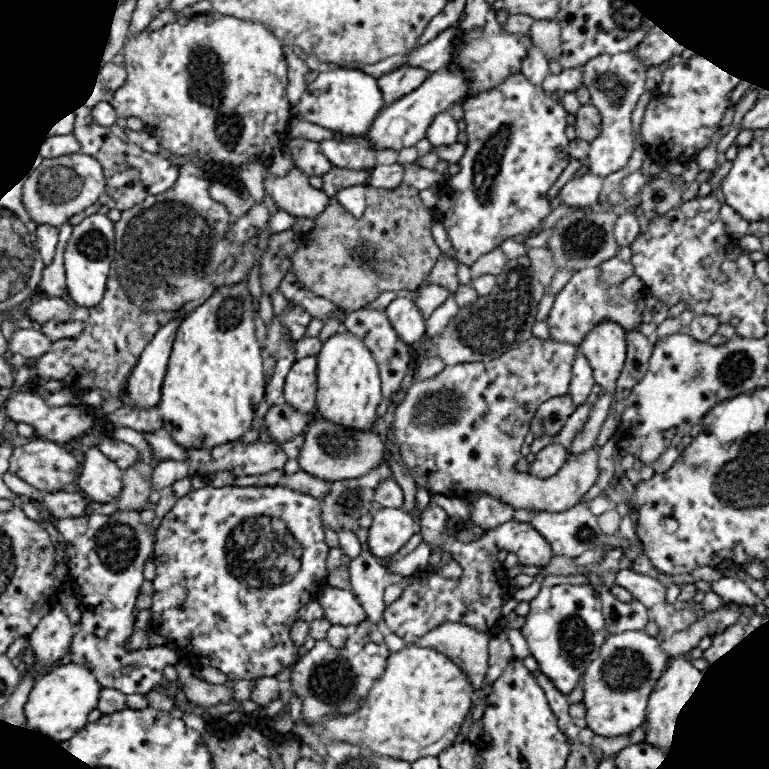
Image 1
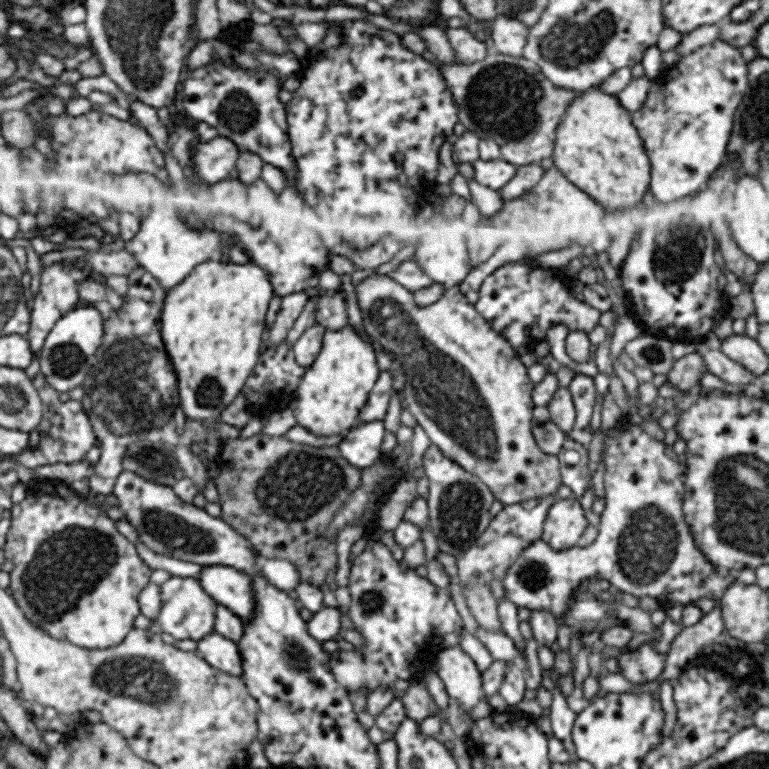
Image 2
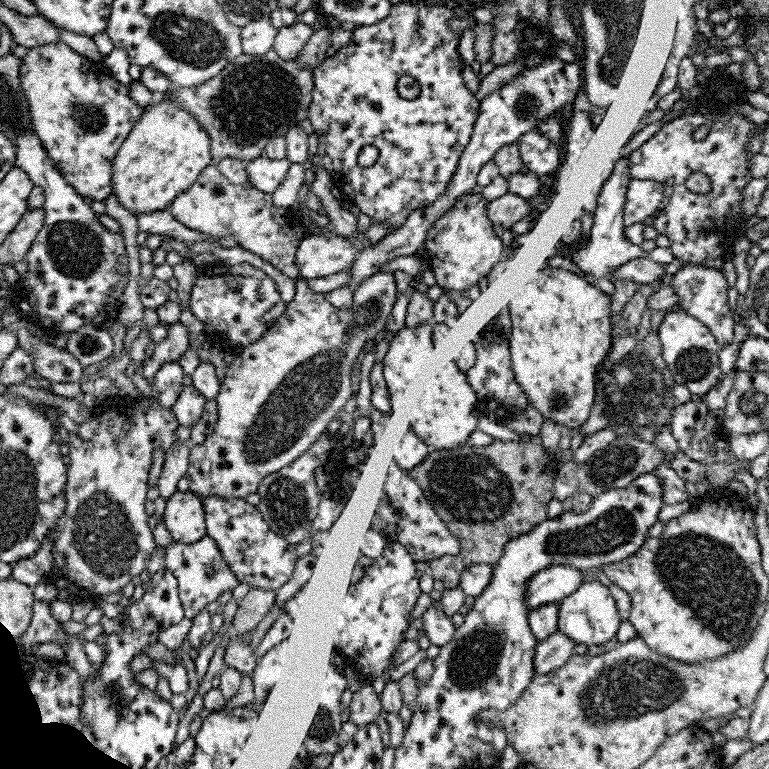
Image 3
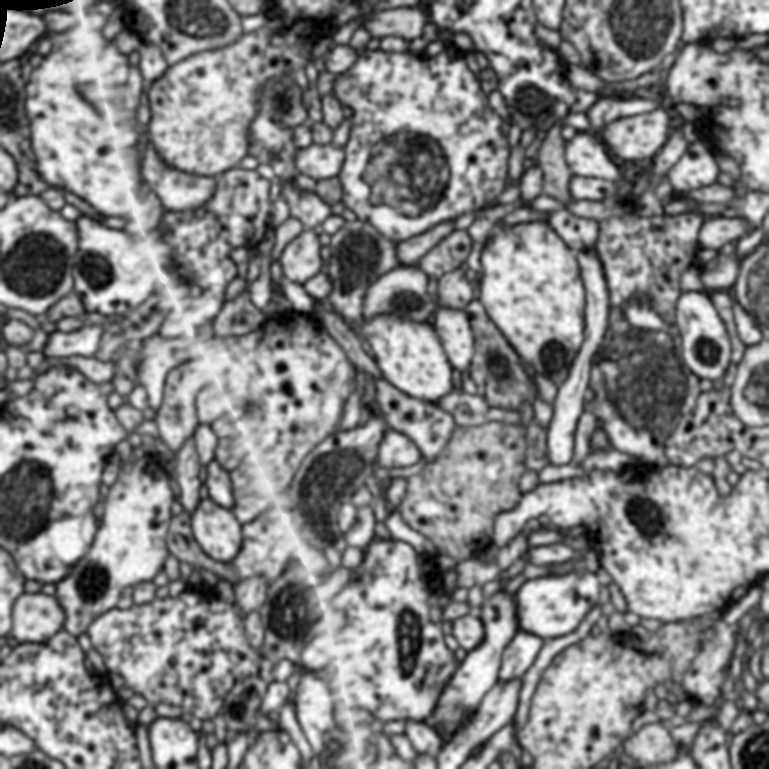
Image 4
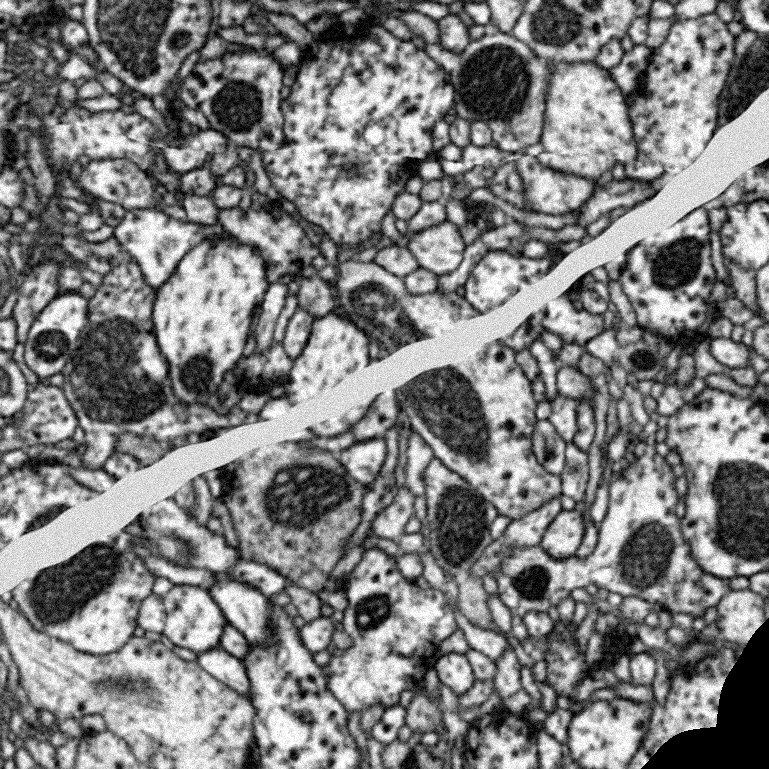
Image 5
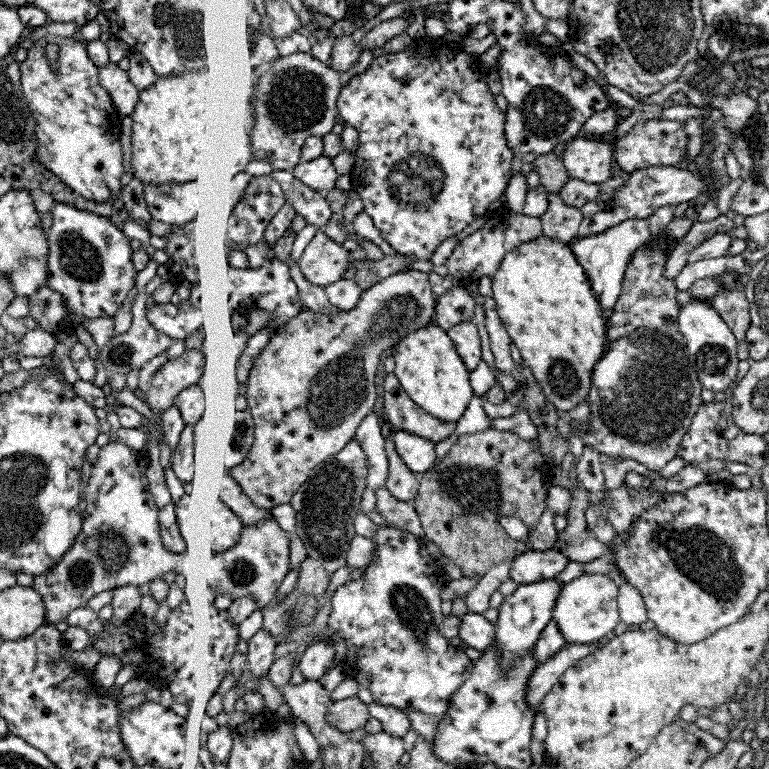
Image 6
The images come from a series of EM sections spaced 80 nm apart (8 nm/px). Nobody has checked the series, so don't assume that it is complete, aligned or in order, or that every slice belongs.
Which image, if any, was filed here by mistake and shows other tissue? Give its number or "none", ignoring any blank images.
none

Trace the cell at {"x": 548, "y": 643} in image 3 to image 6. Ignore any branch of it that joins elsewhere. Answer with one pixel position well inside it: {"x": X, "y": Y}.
{"x": 542, "y": 680}

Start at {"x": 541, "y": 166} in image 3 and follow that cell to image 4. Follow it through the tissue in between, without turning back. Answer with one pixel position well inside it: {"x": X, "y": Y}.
{"x": 586, "y": 156}

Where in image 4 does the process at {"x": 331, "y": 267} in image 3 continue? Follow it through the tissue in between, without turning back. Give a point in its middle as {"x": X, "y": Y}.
{"x": 299, "y": 262}

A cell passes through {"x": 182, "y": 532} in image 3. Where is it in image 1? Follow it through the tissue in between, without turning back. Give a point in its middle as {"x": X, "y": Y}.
{"x": 606, "y": 347}

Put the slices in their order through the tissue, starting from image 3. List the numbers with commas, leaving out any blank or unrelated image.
3, 2, 5, 6, 1, 4

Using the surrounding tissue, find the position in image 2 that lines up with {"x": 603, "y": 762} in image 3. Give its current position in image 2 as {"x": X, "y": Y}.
{"x": 172, "y": 755}

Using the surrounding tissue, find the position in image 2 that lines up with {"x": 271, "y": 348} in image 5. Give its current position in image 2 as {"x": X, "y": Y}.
{"x": 282, "y": 360}

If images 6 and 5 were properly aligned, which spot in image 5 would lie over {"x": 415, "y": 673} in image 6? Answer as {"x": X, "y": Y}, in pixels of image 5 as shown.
{"x": 365, "y": 680}

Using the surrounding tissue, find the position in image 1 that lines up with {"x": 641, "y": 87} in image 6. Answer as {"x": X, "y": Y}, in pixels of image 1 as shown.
{"x": 23, "y": 519}

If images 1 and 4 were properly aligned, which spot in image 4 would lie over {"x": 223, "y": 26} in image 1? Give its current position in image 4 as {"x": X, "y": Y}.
{"x": 703, "y": 607}

